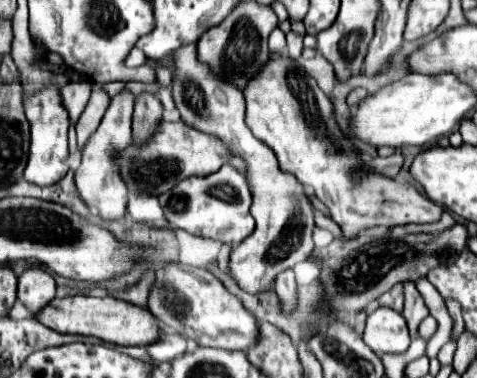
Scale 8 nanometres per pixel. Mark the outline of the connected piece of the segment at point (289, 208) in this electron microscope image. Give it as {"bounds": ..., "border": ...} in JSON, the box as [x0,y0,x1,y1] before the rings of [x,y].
{"bounds":[173,45,313,293],"border":[[[187,45],[173,53],[175,73],[173,73],[173,99],[181,113],[181,121],[201,129],[203,133],[223,139],[231,153],[247,163],[247,181],[253,191],[251,215],[257,221],[255,231],[243,239],[229,259],[229,273],[235,283],[251,293],[265,293],[273,289],[275,277],[295,263],[309,259],[313,251],[311,229],[313,229],[313,207],[303,191],[303,185],[289,173],[283,173],[277,165],[275,153],[259,141],[245,123],[245,97],[231,83],[221,81],[211,73],[211,69],[197,61],[197,47]]]}

